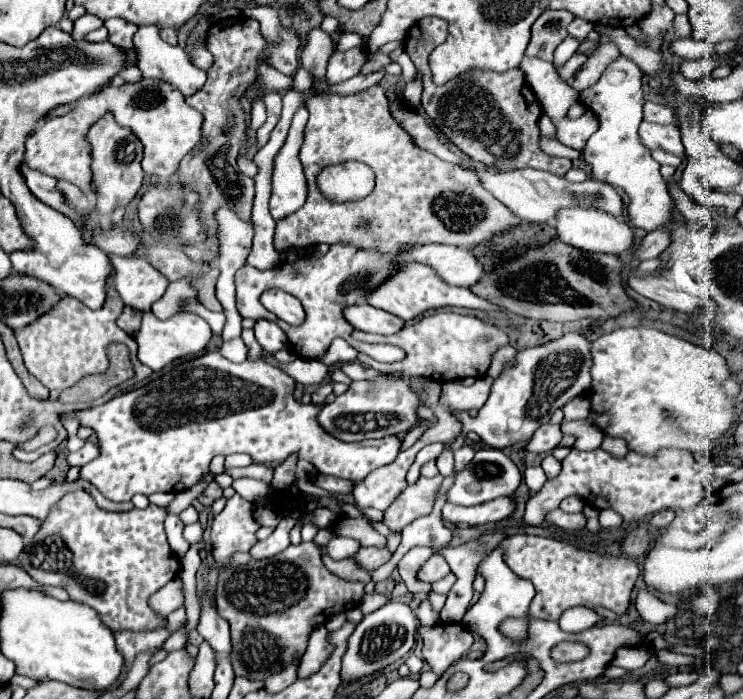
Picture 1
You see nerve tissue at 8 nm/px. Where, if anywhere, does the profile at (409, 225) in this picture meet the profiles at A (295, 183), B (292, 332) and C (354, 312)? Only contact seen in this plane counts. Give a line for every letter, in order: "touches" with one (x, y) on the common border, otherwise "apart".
A: touches (302, 165)
B: touches (357, 246)
C: apart

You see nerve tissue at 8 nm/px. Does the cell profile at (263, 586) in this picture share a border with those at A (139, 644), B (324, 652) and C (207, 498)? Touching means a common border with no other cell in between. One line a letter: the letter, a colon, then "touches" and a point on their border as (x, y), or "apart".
A: apart
B: touches (308, 640)
C: apart

